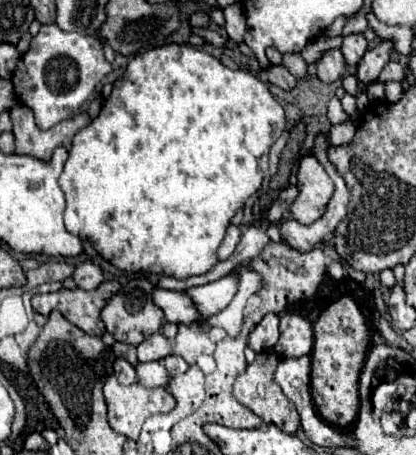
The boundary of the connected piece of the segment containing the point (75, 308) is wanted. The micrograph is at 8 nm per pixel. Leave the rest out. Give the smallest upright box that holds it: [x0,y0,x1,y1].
[32,280,120,336]

